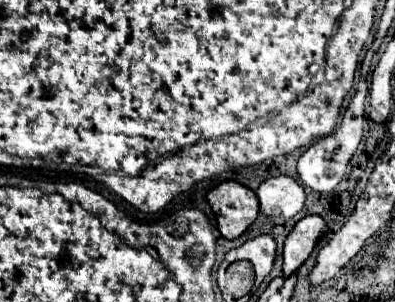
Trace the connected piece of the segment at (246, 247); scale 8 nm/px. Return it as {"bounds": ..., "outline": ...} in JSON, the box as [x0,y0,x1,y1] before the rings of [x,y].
{"bounds":[218,233,276,285],"outline":[[[264,233],[264,235],[254,237],[252,241],[246,241],[244,245],[240,245],[236,249],[230,249],[226,255],[226,263],[222,263],[218,269],[218,275],[222,275],[230,263],[234,263],[238,259],[248,259],[256,269],[256,285],[260,285],[262,279],[270,273],[274,257],[276,257],[274,237]]]}

